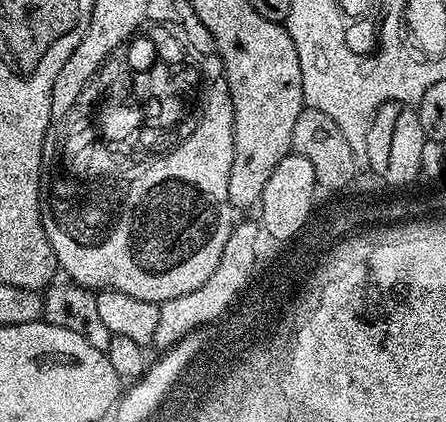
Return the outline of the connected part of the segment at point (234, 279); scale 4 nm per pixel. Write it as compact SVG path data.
M259 221L240 222L233 225L230 236L226 236L226 244L222 247L222 256L218 260L218 268L206 276L202 288L194 288L194 292L186 292L186 296L174 296L174 300L160 303L158 308L158 325L154 331L152 346L157 351L165 352L176 346L188 333L194 332L199 326L210 324L221 315L220 310L228 305L233 291L239 289L242 281L248 275L249 266L252 264L253 243L255 238L262 234Z

